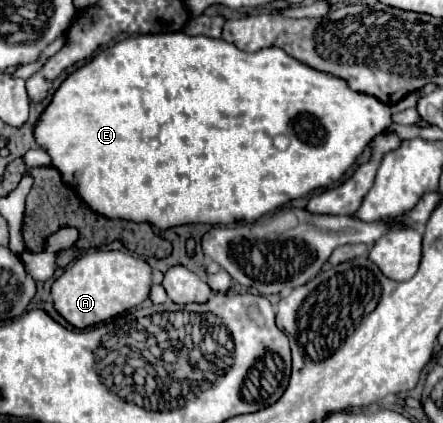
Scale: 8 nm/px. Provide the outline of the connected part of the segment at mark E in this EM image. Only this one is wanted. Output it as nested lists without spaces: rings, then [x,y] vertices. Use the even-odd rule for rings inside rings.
[[[183,31],[177,33],[150,33],[129,37],[119,41],[97,57],[93,57],[83,67],[75,69],[55,91],[51,103],[41,111],[33,125],[35,141],[41,149],[45,149],[51,157],[51,165],[61,173],[61,179],[77,189],[77,195],[99,215],[109,219],[125,219],[133,223],[149,223],[159,229],[173,229],[179,225],[191,223],[207,223],[207,225],[233,225],[235,223],[251,223],[269,213],[273,213],[283,203],[303,197],[317,187],[327,187],[337,181],[363,153],[369,141],[387,131],[391,125],[391,109],[389,105],[381,103],[379,99],[351,91],[343,79],[331,77],[327,73],[319,73],[293,57],[289,57],[279,47],[267,47],[257,53],[247,53],[237,49],[235,45],[223,39],[211,39],[205,35],[185,35]],[[277,135],[285,135],[291,139],[291,147],[279,151],[273,145]]]

